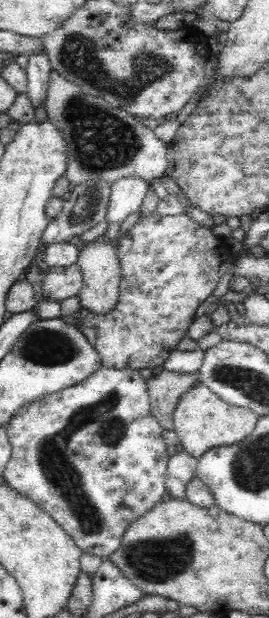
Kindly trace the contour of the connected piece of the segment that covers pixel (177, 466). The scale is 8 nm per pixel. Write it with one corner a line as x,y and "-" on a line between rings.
174,450
172,458
168,460
168,470
166,470
166,490
170,492
172,498
186,498
184,488
190,482
190,478
196,476
198,470
198,460
184,450

